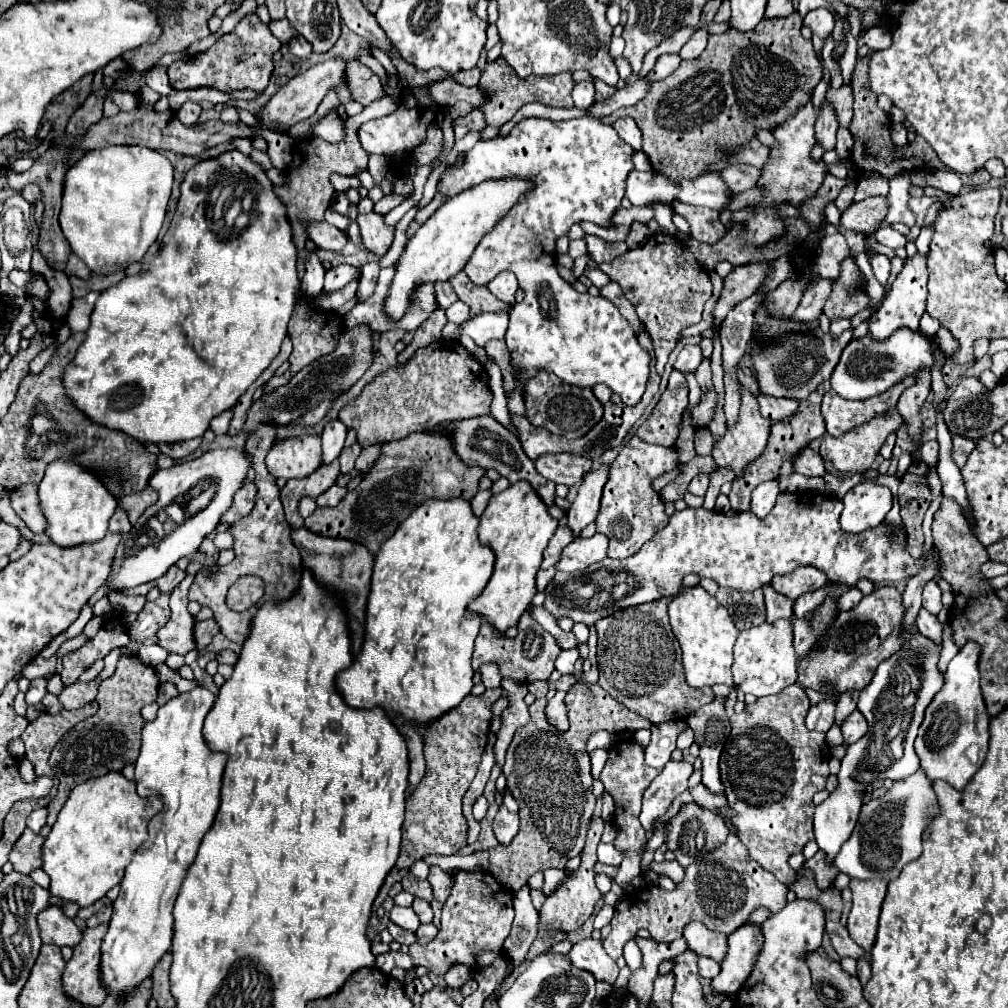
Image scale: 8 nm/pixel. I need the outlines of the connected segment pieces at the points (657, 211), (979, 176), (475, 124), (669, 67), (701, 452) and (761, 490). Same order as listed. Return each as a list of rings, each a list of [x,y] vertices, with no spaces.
[[[654,204],[652,206],[654,210],[654,220],[658,220],[658,224],[662,226],[662,232],[666,234],[674,234],[676,232],[676,226],[672,224],[672,208],[666,206],[666,204]]]
[[[980,168],[972,176],[964,176],[964,184],[968,184],[968,186],[980,186],[980,184],[988,184],[990,178],[992,176],[984,168]]]
[[[474,110],[472,114],[474,114],[472,118],[458,118],[458,120],[454,120],[454,124],[466,124],[470,130],[482,130],[484,128],[484,116],[478,110]]]
[[[664,54],[656,60],[654,68],[648,72],[648,76],[644,76],[648,82],[654,82],[654,80],[664,80],[668,78],[680,64],[680,56],[678,54]]]
[[[704,428],[702,432],[696,432],[696,454],[698,456],[710,456],[710,450],[712,450],[712,436],[710,436],[710,430]]]
[[[778,480],[762,482],[762,484],[752,492],[750,512],[752,512],[752,514],[756,514],[758,518],[764,518],[764,516],[774,508],[774,502],[776,502],[778,494],[780,494]]]

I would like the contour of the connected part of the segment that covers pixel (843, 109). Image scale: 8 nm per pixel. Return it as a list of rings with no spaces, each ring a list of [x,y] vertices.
[[[842,86],[840,90],[830,90],[828,102],[836,110],[838,124],[844,126],[844,128],[850,128],[850,122],[852,122],[852,92],[850,92],[850,86]]]

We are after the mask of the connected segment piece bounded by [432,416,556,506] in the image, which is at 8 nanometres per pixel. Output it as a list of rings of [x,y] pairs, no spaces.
[[[480,416],[480,418],[470,418],[470,420],[460,420],[460,422],[452,422],[452,424],[442,424],[442,426],[434,426],[432,434],[446,434],[454,446],[454,452],[464,458],[464,462],[468,466],[482,466],[482,468],[494,468],[496,472],[500,472],[502,476],[506,476],[510,480],[510,484],[518,482],[518,480],[528,480],[534,490],[540,494],[540,498],[548,504],[554,506],[556,500],[556,484],[542,478],[536,470],[534,470],[534,462],[524,454],[520,442],[514,438],[514,434],[510,434],[500,422],[496,422],[492,416]]]

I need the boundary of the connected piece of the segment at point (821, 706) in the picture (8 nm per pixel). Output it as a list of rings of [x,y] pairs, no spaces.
[[[824,682],[820,694],[824,694],[824,700],[810,706],[808,714],[806,714],[806,728],[808,730],[820,730],[820,732],[828,732],[832,722],[834,722],[834,712],[836,712],[836,700],[838,694],[834,690],[832,682]]]

